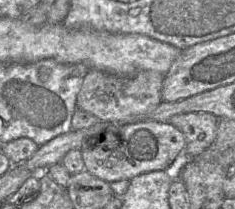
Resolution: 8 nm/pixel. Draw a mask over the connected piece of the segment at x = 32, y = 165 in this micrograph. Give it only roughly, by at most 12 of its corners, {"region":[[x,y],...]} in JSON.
{"region":[[108,124],[63,133],[39,146],[25,166],[33,174],[61,163],[72,149],[82,150],[88,136]]}

